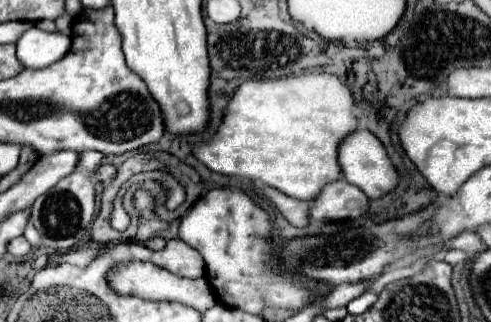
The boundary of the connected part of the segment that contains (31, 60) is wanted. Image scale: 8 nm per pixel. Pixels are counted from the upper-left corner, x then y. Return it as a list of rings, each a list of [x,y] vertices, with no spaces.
[[[30,27],[16,41],[16,57],[28,69],[40,69],[56,63],[70,49],[70,37],[56,31],[48,33],[38,27]]]

